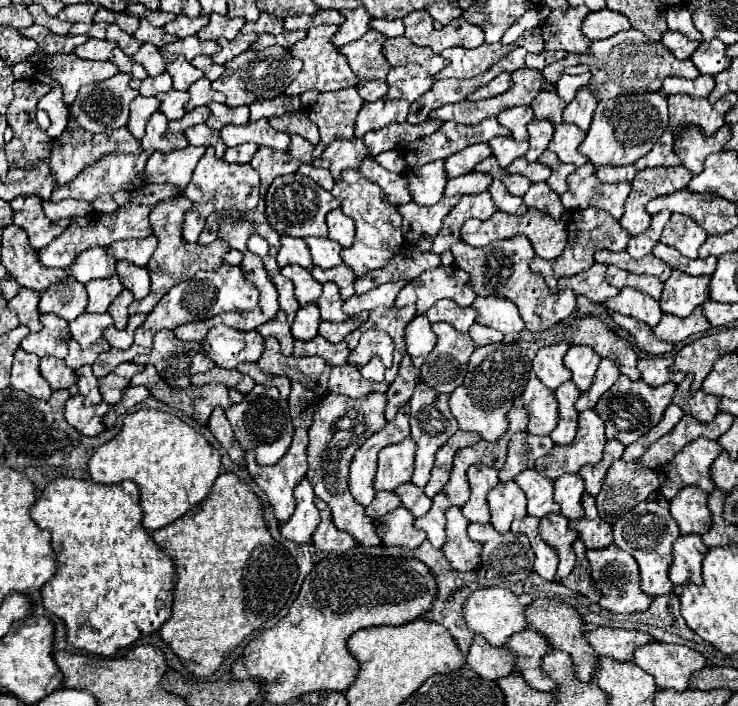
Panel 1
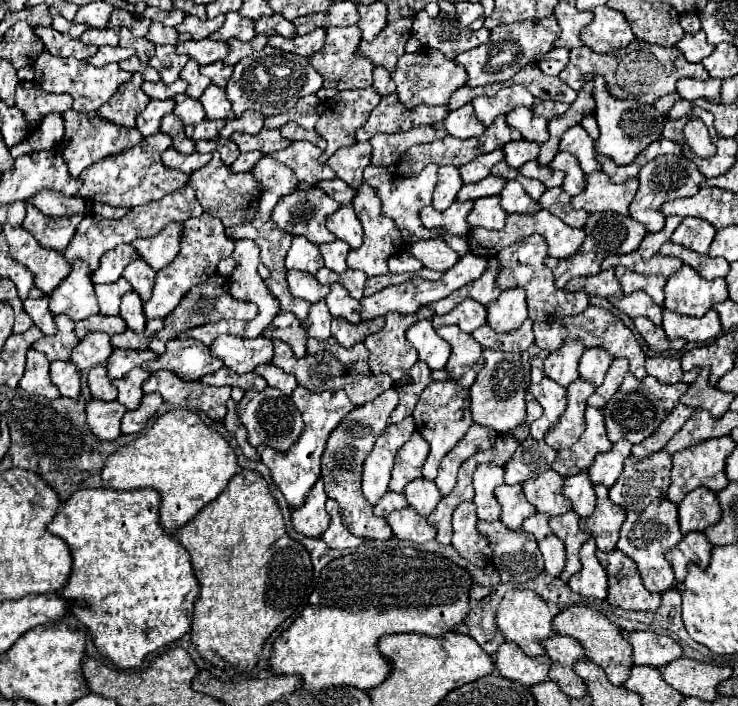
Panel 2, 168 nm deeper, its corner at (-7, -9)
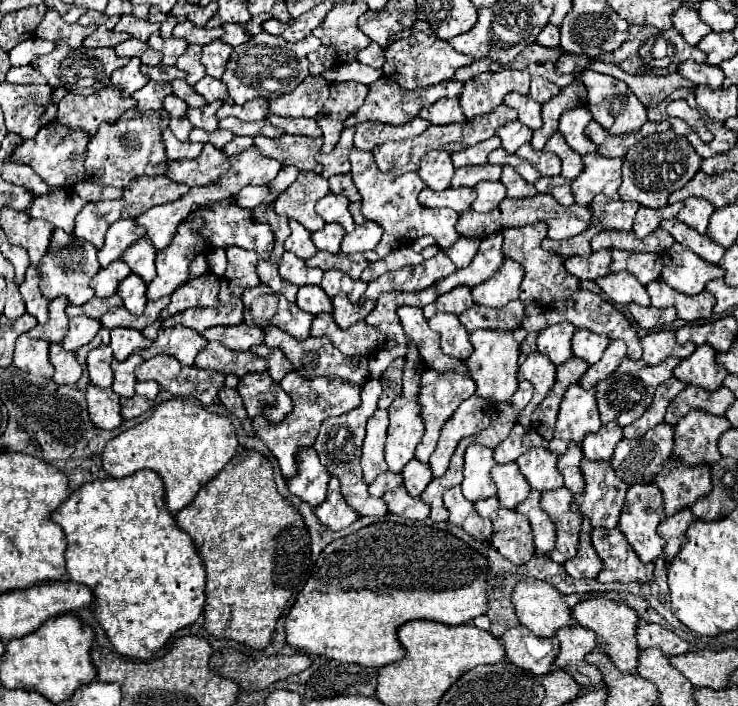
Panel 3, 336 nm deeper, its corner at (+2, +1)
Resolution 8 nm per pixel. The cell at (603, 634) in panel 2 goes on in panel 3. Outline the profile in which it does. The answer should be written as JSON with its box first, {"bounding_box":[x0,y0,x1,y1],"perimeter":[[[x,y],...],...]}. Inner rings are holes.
{"bounding_box":[571,599,639,673],"perimeter":[[[587,599],[587,601],[579,601],[575,607],[571,607],[573,619],[577,621],[577,625],[591,629],[597,635],[597,647],[601,653],[607,653],[607,657],[615,663],[615,667],[623,673],[635,673],[637,667],[637,657],[639,657],[639,647],[635,643],[635,627],[637,627],[637,613],[623,605],[623,603],[615,603],[609,599]]]}

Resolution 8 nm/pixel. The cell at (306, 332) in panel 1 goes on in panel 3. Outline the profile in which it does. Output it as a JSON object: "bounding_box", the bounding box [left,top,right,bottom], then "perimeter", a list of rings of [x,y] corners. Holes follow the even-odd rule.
{"bounding_box":[295,287,333,315],"perimeter":[[[301,287],[295,303],[297,303],[299,309],[303,309],[311,315],[331,313],[331,309],[333,309],[331,299],[325,295],[325,291],[321,287]]]}

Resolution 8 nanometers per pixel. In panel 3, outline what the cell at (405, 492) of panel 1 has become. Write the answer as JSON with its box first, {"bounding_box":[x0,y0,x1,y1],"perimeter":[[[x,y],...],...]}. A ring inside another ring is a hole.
{"bounding_box":[403,459,431,497],"perimeter":[[[411,459],[403,469],[403,487],[411,497],[421,497],[425,487],[431,483],[431,469],[429,465],[419,463],[417,459]]]}

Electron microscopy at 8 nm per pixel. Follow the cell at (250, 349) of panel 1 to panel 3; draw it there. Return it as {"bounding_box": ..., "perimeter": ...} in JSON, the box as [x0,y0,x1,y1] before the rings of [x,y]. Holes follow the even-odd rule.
{"bounding_box":[203,325,263,351],"perimeter":[[[233,325],[233,327],[213,327],[203,333],[209,341],[219,339],[231,351],[249,351],[253,345],[263,343],[263,329],[257,325]]]}

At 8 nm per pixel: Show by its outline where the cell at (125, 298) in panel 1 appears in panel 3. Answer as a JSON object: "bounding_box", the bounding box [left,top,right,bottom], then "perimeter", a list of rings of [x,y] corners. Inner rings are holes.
{"bounding_box":[117,273,147,315],"perimeter":[[[131,273],[129,277],[125,277],[119,287],[117,287],[117,295],[123,299],[123,305],[127,307],[129,313],[133,315],[141,315],[143,309],[145,309],[145,303],[147,303],[147,297],[145,297],[145,283],[139,281],[139,277],[135,273]]]}

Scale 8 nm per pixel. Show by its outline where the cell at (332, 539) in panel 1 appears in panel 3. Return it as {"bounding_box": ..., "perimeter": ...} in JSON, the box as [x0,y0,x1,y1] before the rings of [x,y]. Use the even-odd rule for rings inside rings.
{"bounding_box":[315,477,357,531],"perimeter":[[[331,477],[329,479],[329,487],[327,487],[327,499],[323,501],[323,505],[319,505],[315,509],[317,519],[329,529],[329,531],[341,531],[345,527],[349,527],[351,523],[357,521],[357,513],[353,509],[349,509],[349,505],[345,503],[345,499],[341,497],[339,491],[339,479]]]}

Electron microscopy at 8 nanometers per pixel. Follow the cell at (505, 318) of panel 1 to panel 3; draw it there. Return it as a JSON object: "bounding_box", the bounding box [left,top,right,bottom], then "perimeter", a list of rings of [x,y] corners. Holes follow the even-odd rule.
{"bounding_box":[473,259,523,309],"perimeter":[[[505,259],[503,267],[497,271],[495,277],[489,281],[473,287],[473,299],[475,303],[491,309],[501,309],[509,301],[515,301],[519,297],[519,285],[523,279],[523,267],[515,261]]]}

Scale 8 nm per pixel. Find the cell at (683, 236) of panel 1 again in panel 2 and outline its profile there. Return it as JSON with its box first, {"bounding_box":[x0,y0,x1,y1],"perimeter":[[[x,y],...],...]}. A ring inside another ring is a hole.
{"bounding_box":[672,217,716,253],"perimeter":[[[686,217],[682,221],[682,225],[674,231],[672,235],[672,241],[678,243],[678,245],[684,245],[692,251],[698,251],[698,253],[708,253],[708,247],[712,243],[716,235],[716,229],[706,221],[706,219],[700,219],[700,217]]]}

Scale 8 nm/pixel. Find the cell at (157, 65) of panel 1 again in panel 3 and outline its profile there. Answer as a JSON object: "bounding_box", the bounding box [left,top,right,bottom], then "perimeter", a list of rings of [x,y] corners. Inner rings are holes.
{"bounding_box":[147,33,187,65],"perimeter":[[[153,33],[153,35],[149,37],[147,45],[149,45],[151,49],[157,49],[157,51],[163,53],[163,61],[161,61],[163,65],[175,65],[177,57],[183,55],[185,49],[187,49],[187,41],[177,39],[177,37],[165,39],[165,37],[161,37],[159,33]]]}

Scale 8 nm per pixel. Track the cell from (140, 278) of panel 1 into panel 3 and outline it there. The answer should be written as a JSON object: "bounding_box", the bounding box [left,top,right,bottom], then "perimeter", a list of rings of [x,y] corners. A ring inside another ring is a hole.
{"bounding_box":[121,237,155,283],"perimeter":[[[143,237],[121,255],[121,261],[125,261],[145,283],[151,283],[155,277],[155,253],[153,245]]]}

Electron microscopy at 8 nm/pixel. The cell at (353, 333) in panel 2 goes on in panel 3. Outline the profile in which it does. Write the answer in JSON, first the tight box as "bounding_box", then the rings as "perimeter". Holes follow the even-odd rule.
{"bounding_box":[333,295,375,329],"perimeter":[[[337,295],[333,299],[333,319],[341,329],[347,329],[355,325],[357,321],[363,321],[375,306],[375,301],[365,303],[365,305],[353,305],[345,295]]]}

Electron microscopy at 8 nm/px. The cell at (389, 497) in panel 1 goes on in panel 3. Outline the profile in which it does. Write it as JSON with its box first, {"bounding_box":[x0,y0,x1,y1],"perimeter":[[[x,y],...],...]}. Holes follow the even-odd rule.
{"bounding_box":[369,471,403,497],"perimeter":[[[385,471],[383,475],[379,475],[371,485],[369,485],[369,493],[373,497],[383,497],[387,491],[391,489],[397,489],[403,485],[403,477],[399,473],[391,473],[391,471]]]}

